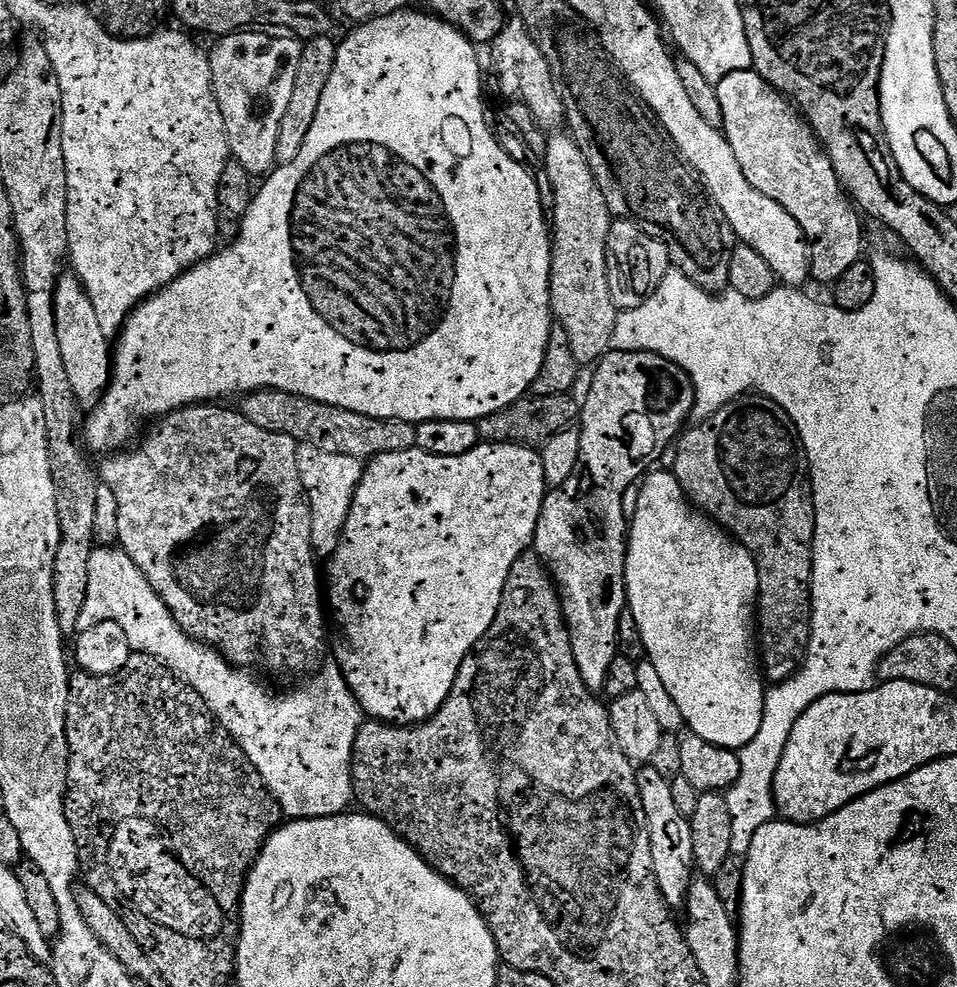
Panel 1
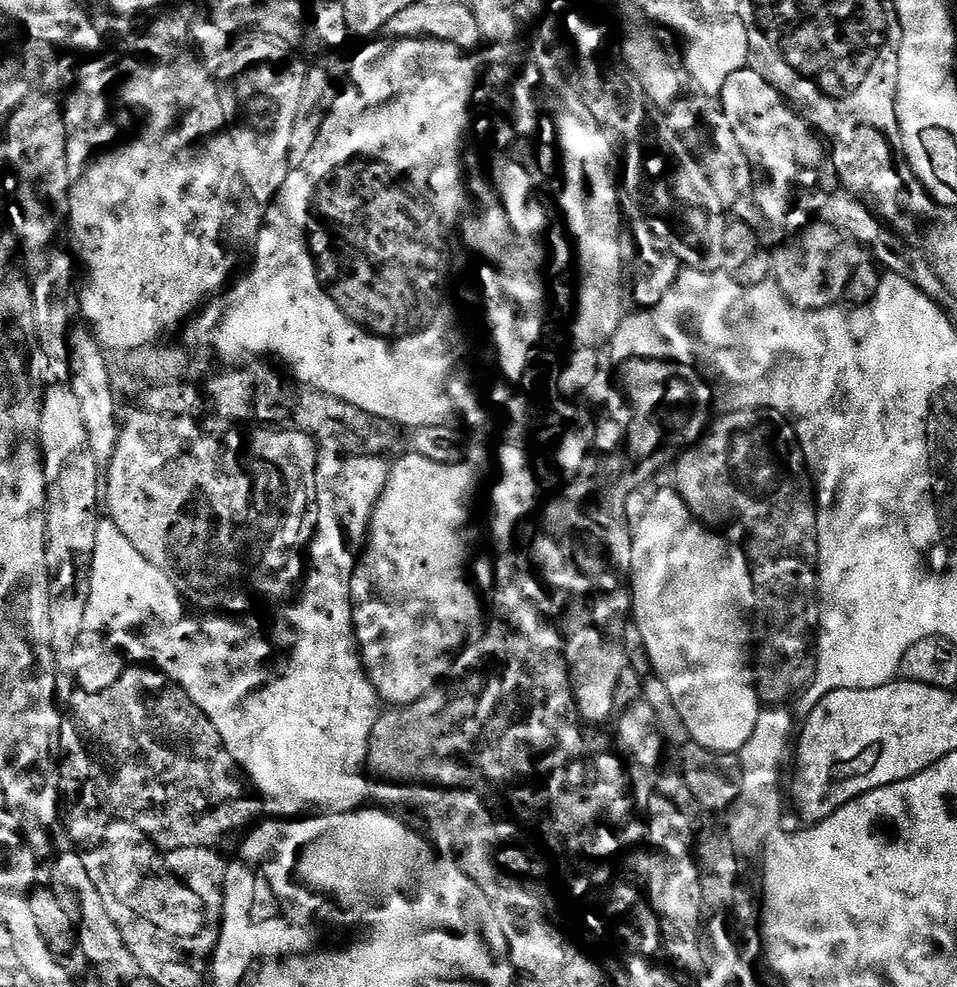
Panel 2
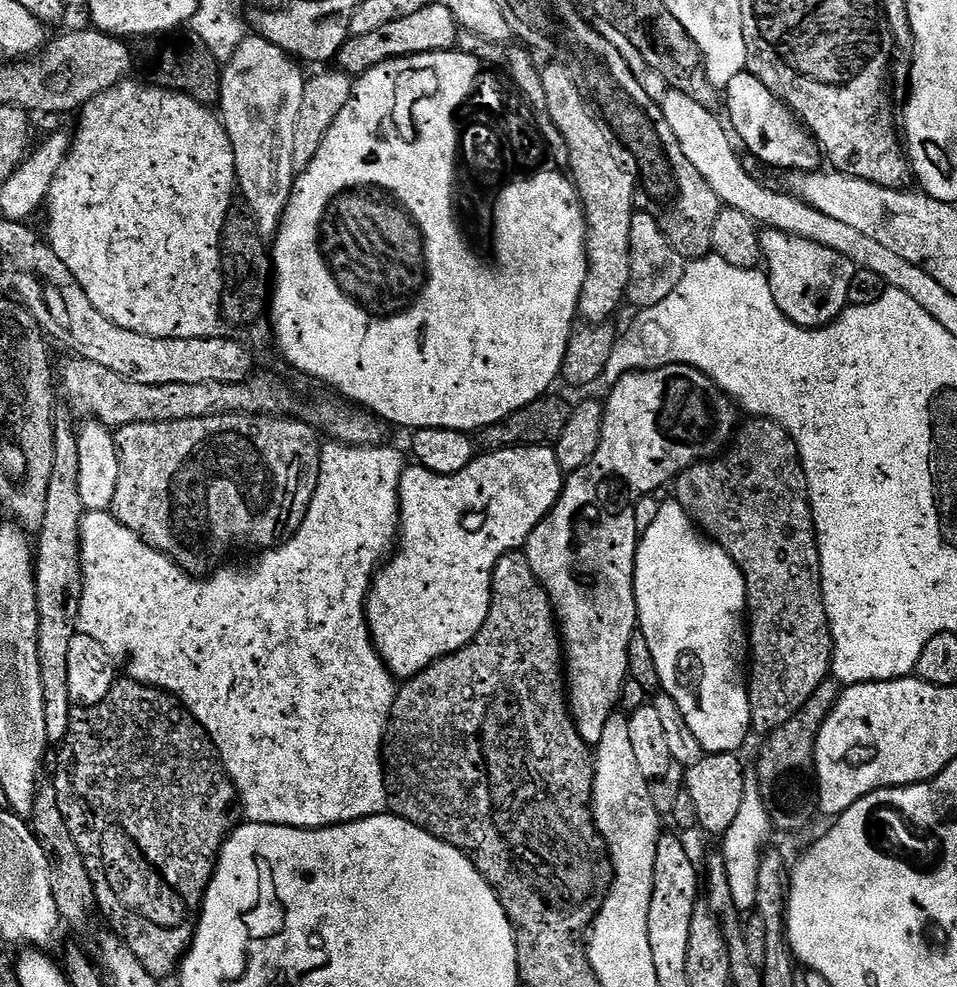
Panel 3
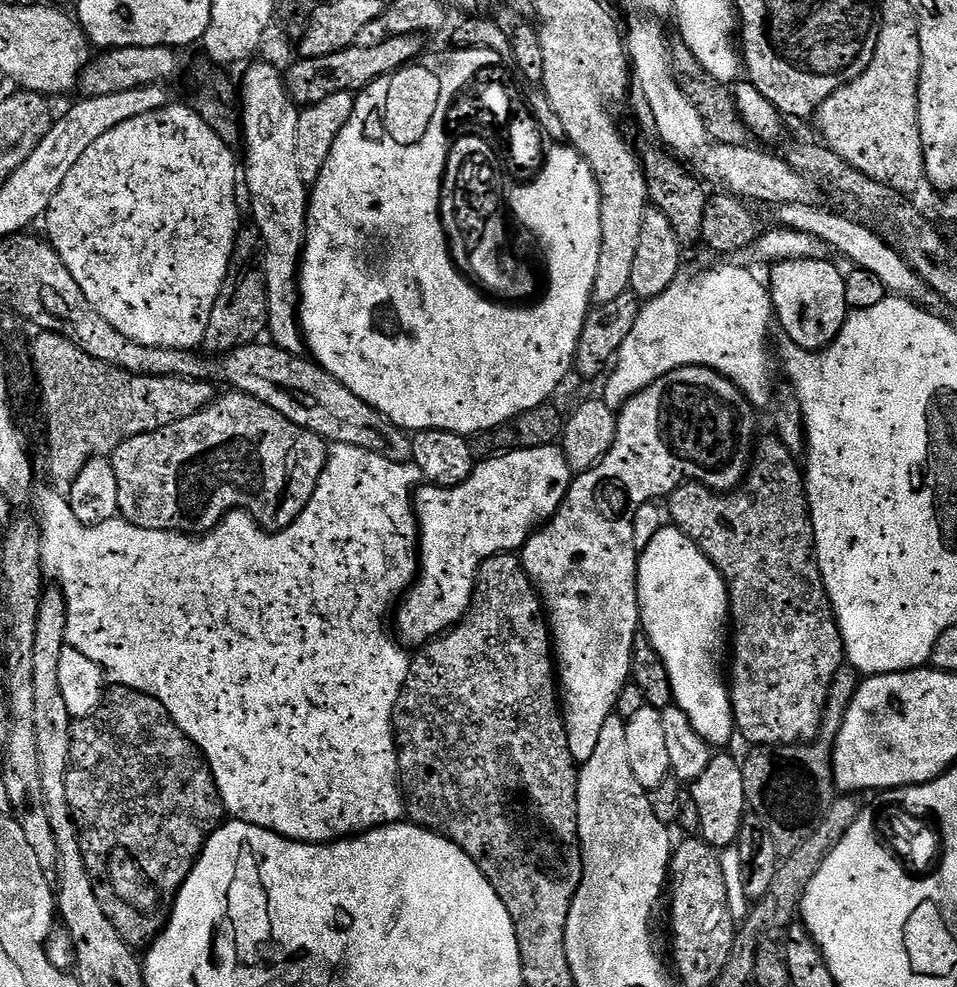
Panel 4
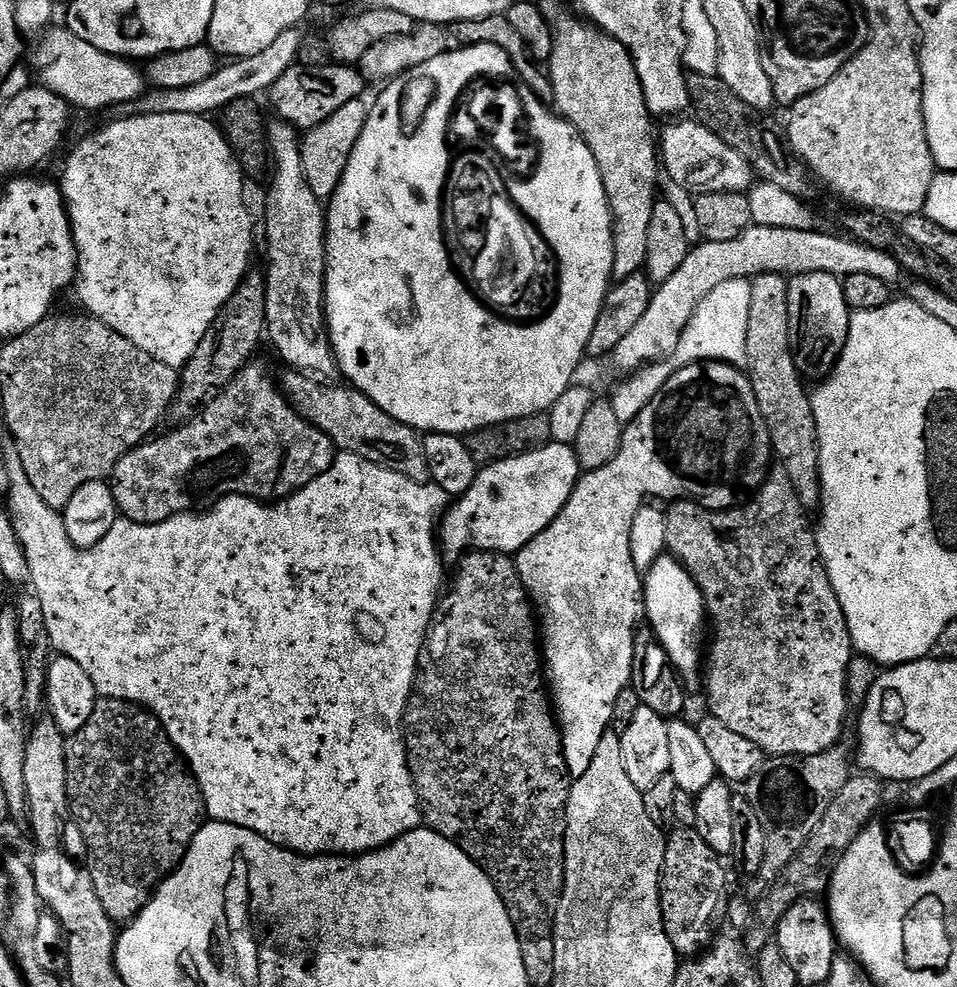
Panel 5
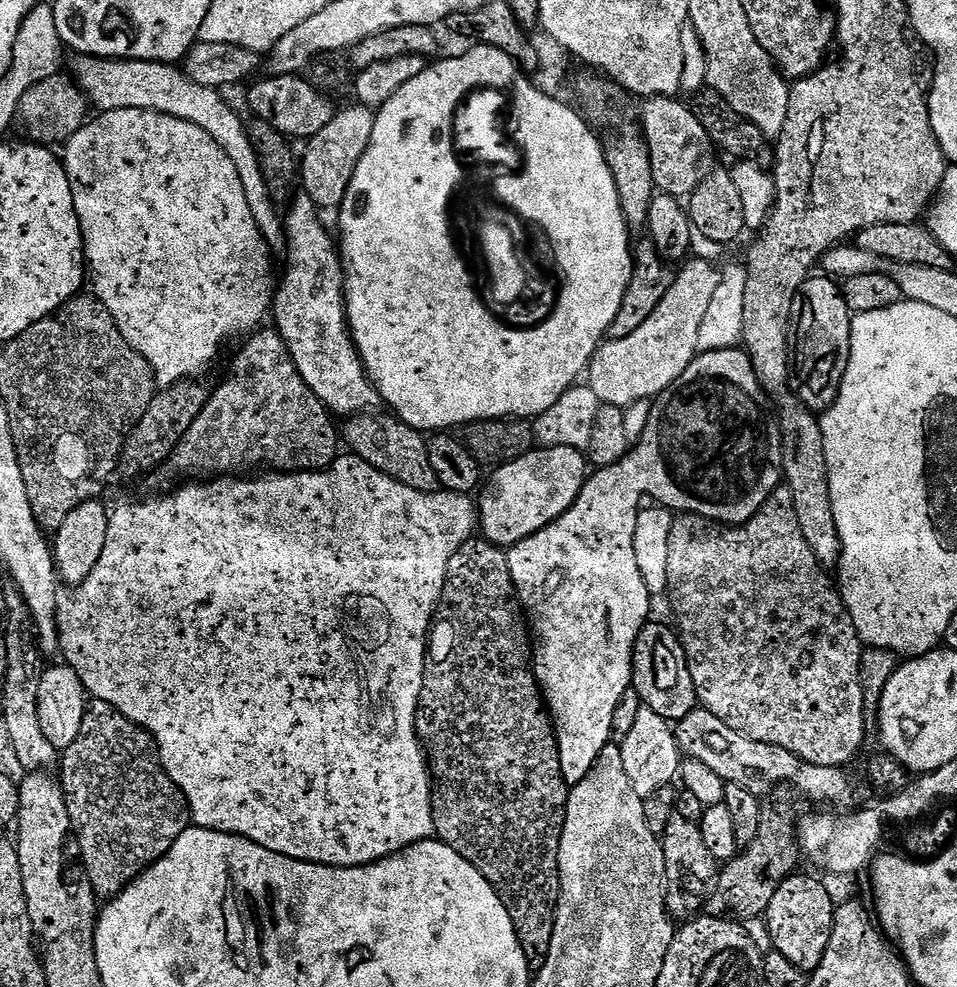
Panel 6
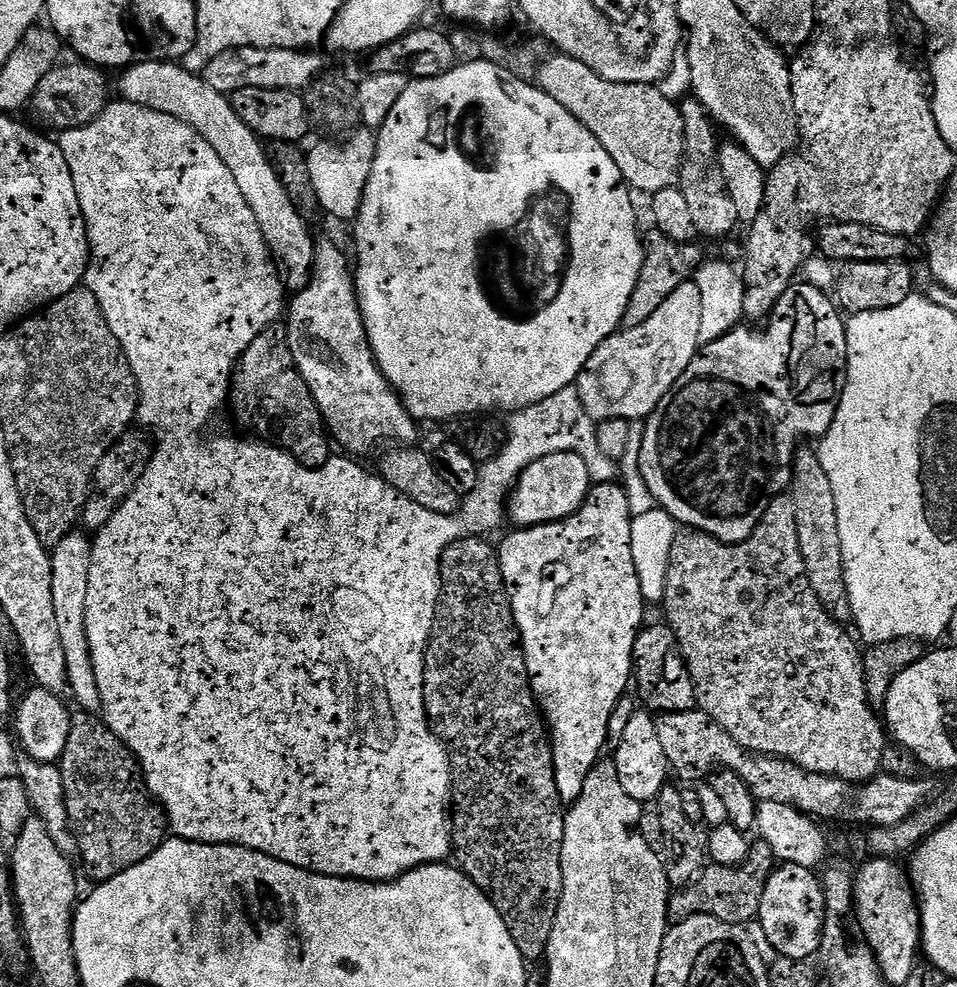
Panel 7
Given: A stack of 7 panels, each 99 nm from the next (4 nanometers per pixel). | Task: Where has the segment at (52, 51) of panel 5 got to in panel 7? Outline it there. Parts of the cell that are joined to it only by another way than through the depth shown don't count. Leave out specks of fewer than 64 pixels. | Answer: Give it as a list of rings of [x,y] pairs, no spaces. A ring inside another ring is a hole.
[[[167,60],[129,64],[119,73],[119,99],[178,118],[196,130],[214,148],[218,158],[222,158],[234,174],[234,182],[238,182],[238,190],[242,190],[242,198],[246,198],[250,210],[254,210],[254,218],[258,218],[258,230],[262,230],[262,238],[266,238],[268,249],[272,251],[272,259],[278,265],[285,289],[292,294],[301,292],[310,282],[312,267],[316,264],[313,229],[296,209],[294,202],[290,202],[290,194],[286,194],[284,184],[272,165],[271,155],[263,148],[265,145],[261,137],[250,130],[250,126],[238,118],[238,114],[234,114],[231,99],[225,93],[214,90],[214,86],[204,81],[203,75],[196,73],[195,76],[182,65]]]

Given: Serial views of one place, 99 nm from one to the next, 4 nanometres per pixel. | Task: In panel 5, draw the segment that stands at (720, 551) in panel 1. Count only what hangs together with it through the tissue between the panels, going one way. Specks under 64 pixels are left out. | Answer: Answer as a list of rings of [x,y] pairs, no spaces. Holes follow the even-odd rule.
[[[671,554],[660,555],[653,563],[644,581],[644,610],[648,616],[647,623],[656,635],[660,645],[666,650],[670,662],[680,673],[683,683],[691,686],[697,683],[698,673],[702,668],[702,644],[700,635],[705,635],[706,613],[704,610],[704,595],[694,582],[694,578],[683,568]]]

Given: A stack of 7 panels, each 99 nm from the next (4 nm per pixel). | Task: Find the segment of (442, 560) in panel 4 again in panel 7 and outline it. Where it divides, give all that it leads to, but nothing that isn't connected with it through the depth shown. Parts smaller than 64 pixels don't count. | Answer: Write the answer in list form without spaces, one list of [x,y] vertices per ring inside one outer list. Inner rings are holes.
[[[555,452],[549,456],[538,458],[520,475],[516,487],[510,493],[510,499],[506,505],[506,516],[512,520],[517,529],[533,528],[539,524],[553,524],[556,520],[564,520],[567,516],[573,516],[584,505],[584,499],[588,496],[589,488],[593,487],[592,472],[588,469],[589,461],[578,452]]]

